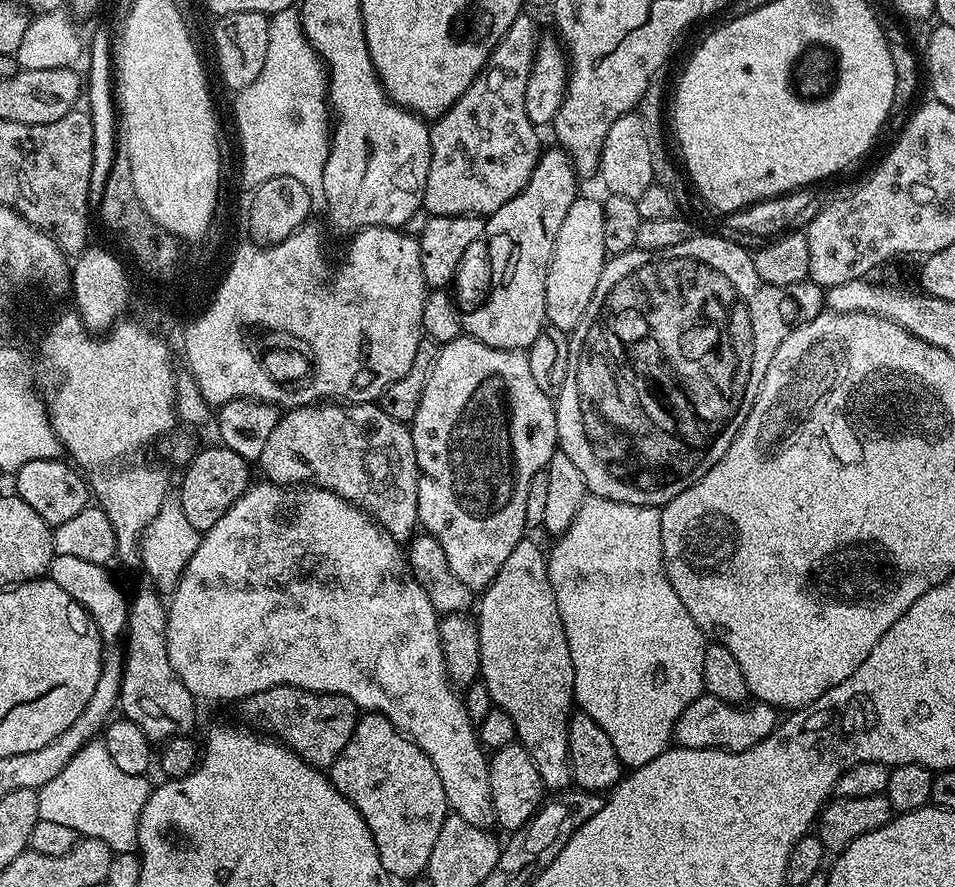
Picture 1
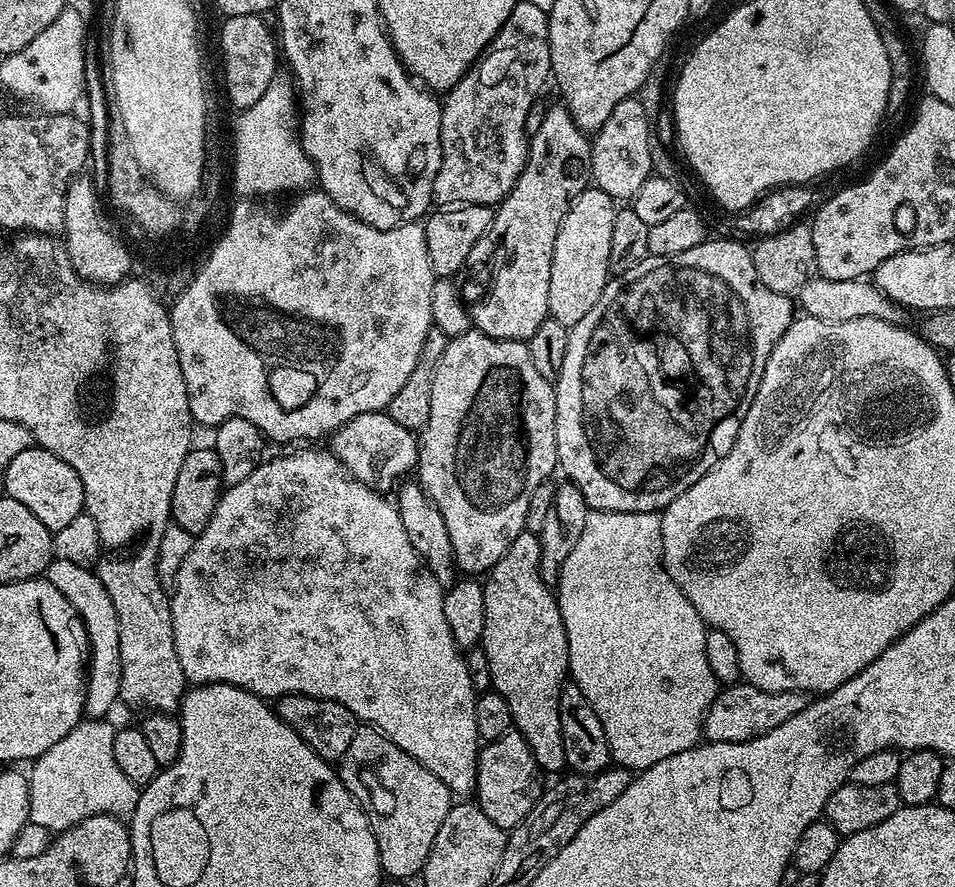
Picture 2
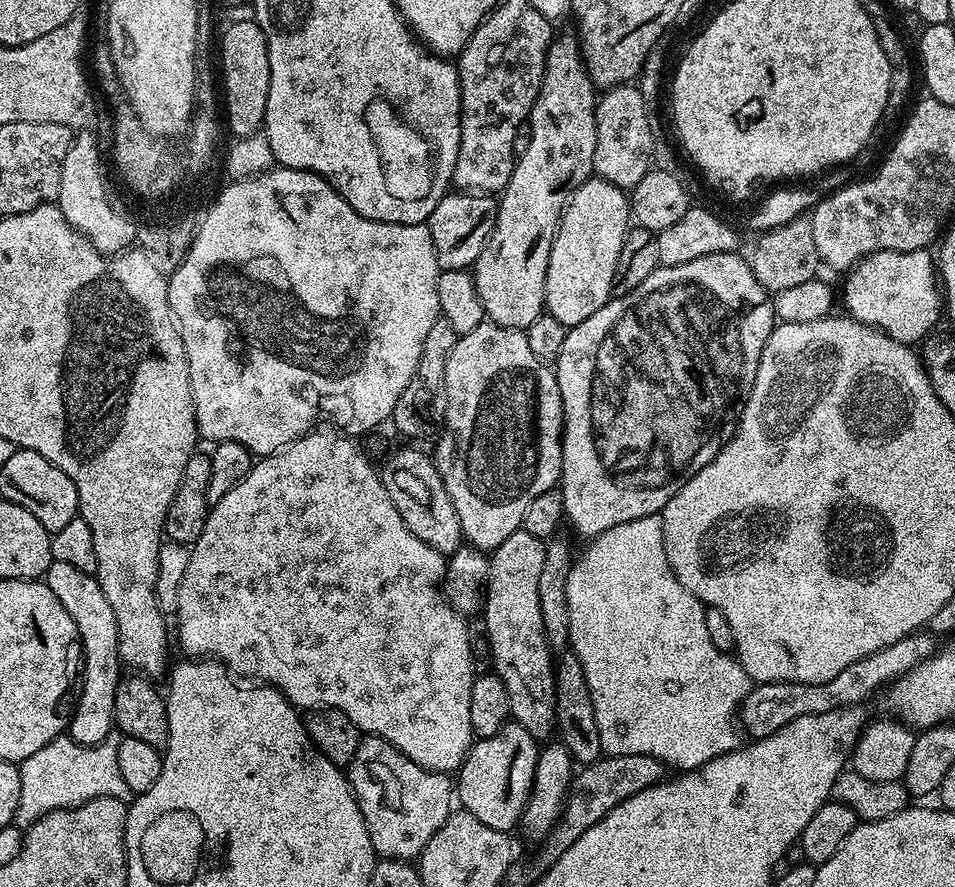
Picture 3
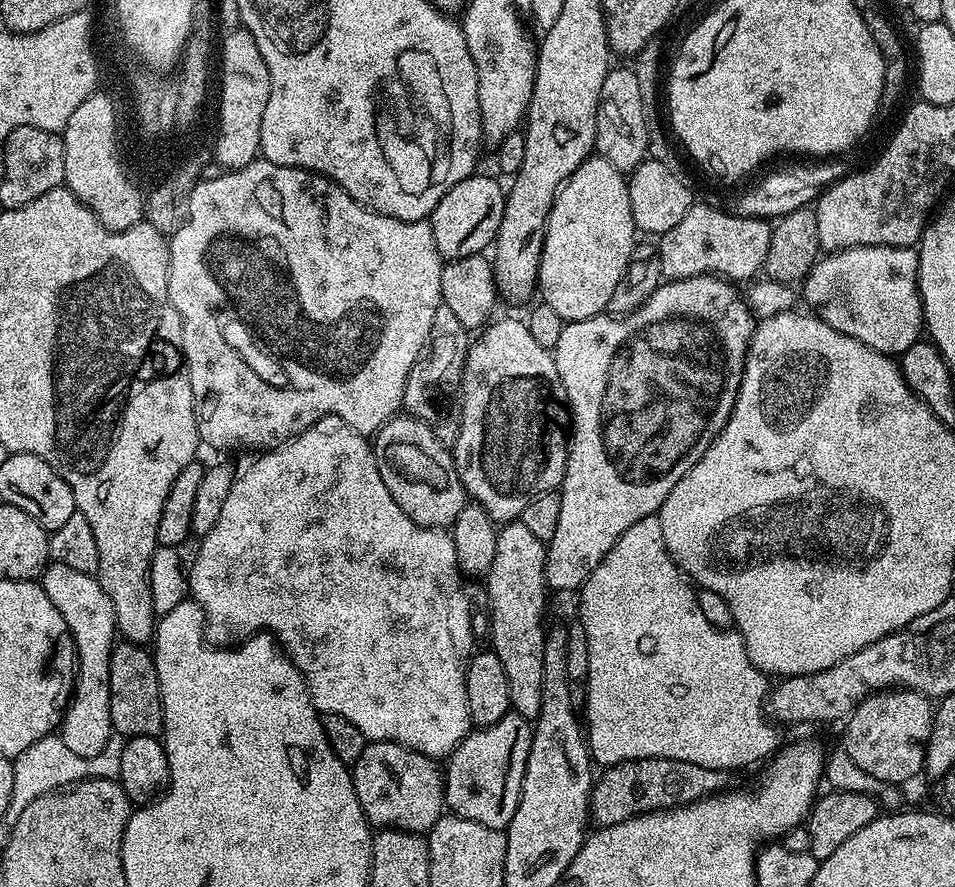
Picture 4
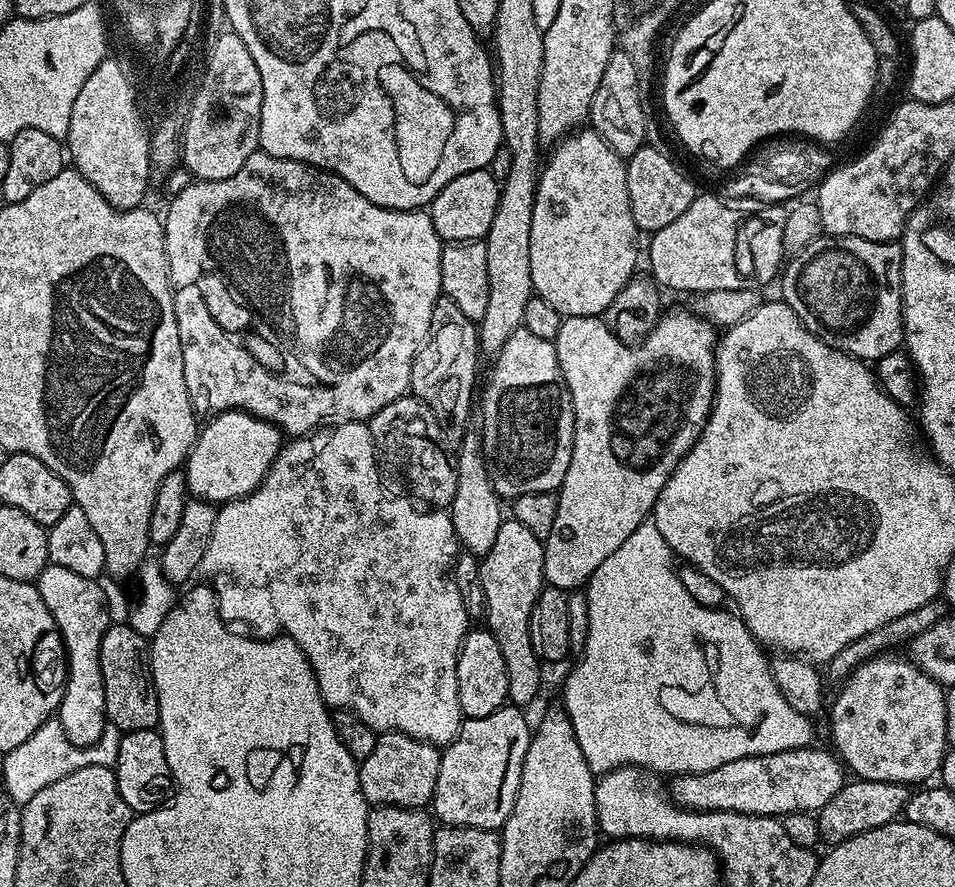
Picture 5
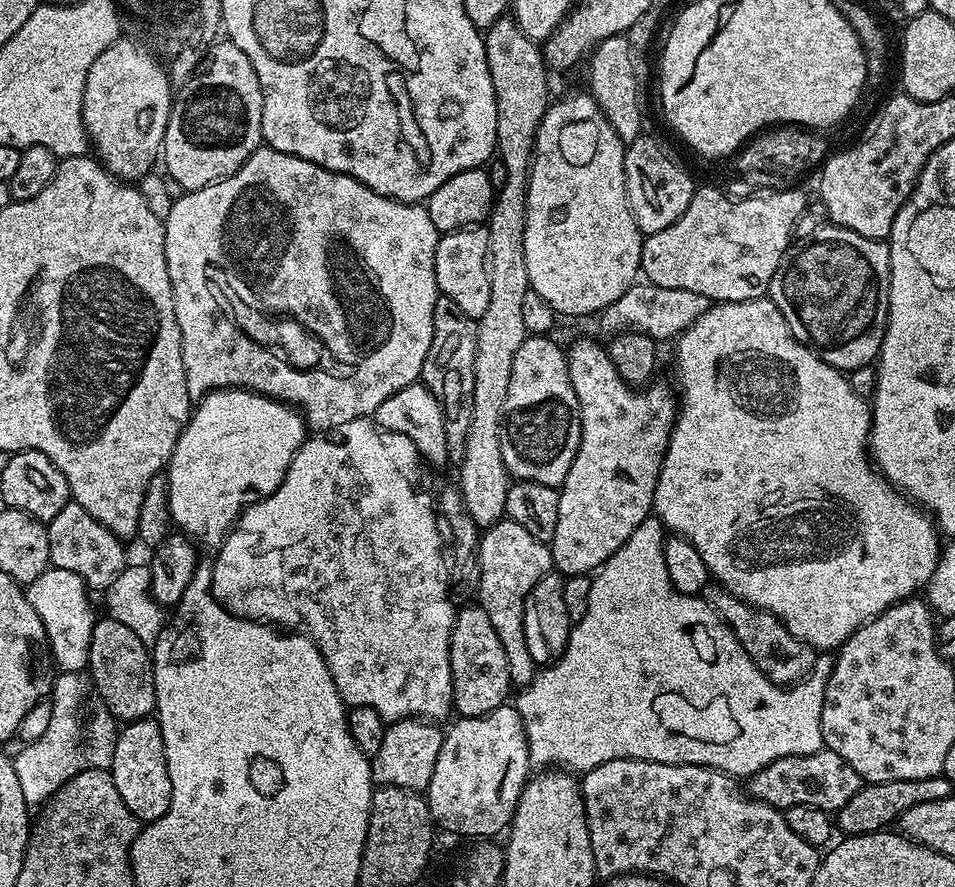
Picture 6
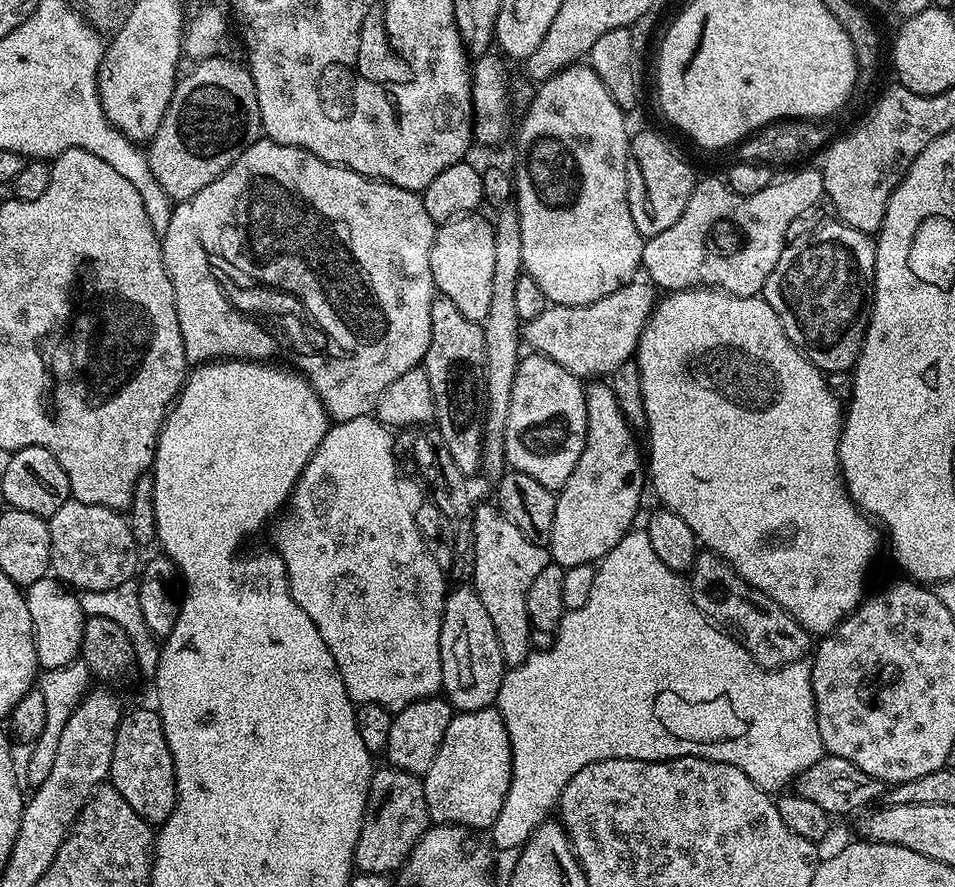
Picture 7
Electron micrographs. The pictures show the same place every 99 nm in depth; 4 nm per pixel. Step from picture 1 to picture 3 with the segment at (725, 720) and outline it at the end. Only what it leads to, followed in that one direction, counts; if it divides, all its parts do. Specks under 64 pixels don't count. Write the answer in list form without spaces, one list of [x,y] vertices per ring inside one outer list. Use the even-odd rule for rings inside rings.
[[[913,634],[891,644],[889,648],[878,650],[839,672],[835,678],[823,684],[756,684],[748,693],[748,697],[740,704],[738,720],[748,727],[749,737],[769,736],[782,726],[789,724],[798,716],[813,716],[815,712],[829,712],[831,708],[847,705],[849,702],[860,702],[879,684],[887,685],[904,675],[910,668],[929,660],[937,651],[937,641],[932,641],[925,634]]]

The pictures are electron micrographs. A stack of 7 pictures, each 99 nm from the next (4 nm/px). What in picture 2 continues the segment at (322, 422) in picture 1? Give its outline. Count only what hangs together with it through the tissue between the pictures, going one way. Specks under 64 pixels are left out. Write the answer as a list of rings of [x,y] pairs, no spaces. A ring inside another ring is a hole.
[[[387,411],[363,412],[350,418],[331,433],[331,440],[330,451],[339,458],[344,469],[358,482],[381,494],[391,493],[402,478],[407,477],[416,467],[418,440],[413,429],[398,426],[398,422],[394,422]]]

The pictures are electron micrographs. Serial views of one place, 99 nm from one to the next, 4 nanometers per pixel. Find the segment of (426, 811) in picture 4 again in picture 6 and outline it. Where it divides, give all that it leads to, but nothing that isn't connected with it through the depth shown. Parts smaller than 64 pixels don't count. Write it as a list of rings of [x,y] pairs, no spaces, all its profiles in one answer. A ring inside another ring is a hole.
[[[420,718],[393,720],[382,734],[382,746],[378,754],[371,757],[372,779],[380,786],[398,786],[411,792],[423,793],[430,782],[430,774],[434,774],[434,762],[438,762],[438,750],[442,750],[445,729],[436,722],[425,722]]]

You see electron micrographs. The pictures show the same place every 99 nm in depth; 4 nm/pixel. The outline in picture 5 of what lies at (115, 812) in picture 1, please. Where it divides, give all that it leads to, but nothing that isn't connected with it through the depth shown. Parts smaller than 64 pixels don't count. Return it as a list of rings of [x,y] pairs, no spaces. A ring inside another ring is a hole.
[[[59,719],[47,720],[22,746],[13,752],[3,753],[4,788],[3,791],[17,806],[22,806],[34,798],[34,794],[46,790],[46,786],[58,782],[58,778],[66,778],[66,774],[74,774],[74,770],[82,770],[82,766],[109,766],[118,754],[119,739],[105,738],[96,743],[95,748],[79,748],[66,738],[66,730],[62,730]]]

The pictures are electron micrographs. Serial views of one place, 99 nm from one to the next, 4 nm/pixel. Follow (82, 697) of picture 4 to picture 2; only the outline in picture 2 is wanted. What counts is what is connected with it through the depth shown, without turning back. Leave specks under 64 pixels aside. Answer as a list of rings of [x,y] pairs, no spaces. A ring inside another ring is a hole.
[[[53,559],[48,566],[46,579],[58,590],[62,590],[62,594],[66,594],[70,606],[74,606],[74,610],[82,618],[84,629],[88,635],[89,653],[84,685],[84,716],[88,718],[107,717],[108,711],[120,700],[120,683],[122,682],[122,654],[118,646],[118,610],[114,610],[114,602],[110,602],[110,594],[106,592],[106,586],[102,586],[100,577],[96,575],[93,569],[74,566],[74,562],[62,562]]]

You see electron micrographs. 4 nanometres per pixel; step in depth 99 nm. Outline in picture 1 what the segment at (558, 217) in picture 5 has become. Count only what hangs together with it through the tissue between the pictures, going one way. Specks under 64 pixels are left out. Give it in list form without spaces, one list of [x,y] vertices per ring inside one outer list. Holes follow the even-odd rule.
[[[577,195],[570,210],[566,210],[566,218],[556,235],[554,254],[546,274],[544,319],[551,327],[571,334],[578,322],[582,322],[582,314],[586,314],[586,306],[590,306],[590,298],[594,298],[598,278],[602,278],[606,259],[603,233],[603,203],[592,196]]]

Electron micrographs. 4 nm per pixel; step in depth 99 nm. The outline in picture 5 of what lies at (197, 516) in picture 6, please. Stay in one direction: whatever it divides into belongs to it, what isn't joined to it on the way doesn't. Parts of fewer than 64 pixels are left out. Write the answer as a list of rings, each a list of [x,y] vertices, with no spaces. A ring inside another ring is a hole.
[[[222,412],[211,417],[208,425],[199,429],[196,443],[188,453],[186,461],[186,475],[188,490],[195,499],[203,500],[214,505],[226,504],[230,500],[237,500],[249,496],[266,478],[274,458],[282,447],[282,433],[270,422],[259,420],[251,412]]]

